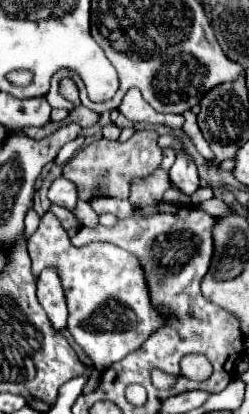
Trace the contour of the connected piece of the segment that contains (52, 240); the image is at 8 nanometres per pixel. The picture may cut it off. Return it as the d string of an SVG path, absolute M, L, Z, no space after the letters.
M53 213L41 217L39 229L27 243L27 251L33 261L35 277L39 277L45 267L55 267L59 271L69 307L67 329L77 345L93 359L95 369L109 369L109 365L137 351L153 331L169 323L169 311L151 301L145 271L133 253L111 243L73 247Z

